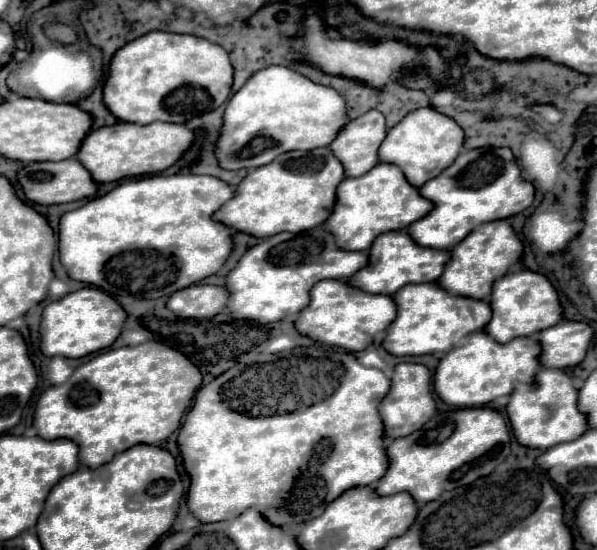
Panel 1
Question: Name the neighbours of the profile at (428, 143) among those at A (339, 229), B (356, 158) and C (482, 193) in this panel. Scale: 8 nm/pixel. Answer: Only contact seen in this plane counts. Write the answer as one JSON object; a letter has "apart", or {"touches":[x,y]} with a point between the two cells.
{"A":{"touches":[401,171]},"B":{"touches":[380,145]},"C":{"touches":[442,170]}}

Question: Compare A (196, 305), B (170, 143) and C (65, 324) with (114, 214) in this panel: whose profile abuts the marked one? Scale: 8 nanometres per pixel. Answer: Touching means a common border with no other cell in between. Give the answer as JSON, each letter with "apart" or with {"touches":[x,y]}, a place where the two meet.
{"A":{"touches":[183,288]},"B":{"touches":[141,176]},"C":{"touches":[102,291]}}

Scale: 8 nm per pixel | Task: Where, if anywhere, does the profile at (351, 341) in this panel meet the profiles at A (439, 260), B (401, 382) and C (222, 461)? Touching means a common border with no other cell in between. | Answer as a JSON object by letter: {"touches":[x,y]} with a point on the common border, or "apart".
{"A":{"touches":[364,290]},"B":"apart","C":{"touches":[330,345]}}

